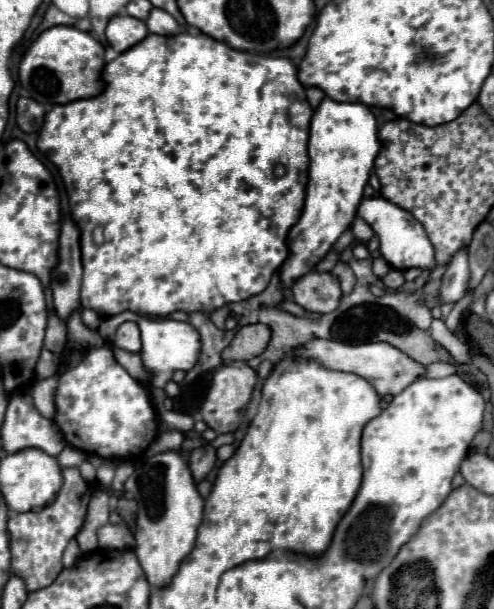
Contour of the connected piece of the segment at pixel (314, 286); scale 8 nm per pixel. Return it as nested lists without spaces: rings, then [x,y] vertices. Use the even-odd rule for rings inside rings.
[[[307,273],[289,289],[289,297],[309,313],[331,313],[339,305],[341,287],[331,273]]]

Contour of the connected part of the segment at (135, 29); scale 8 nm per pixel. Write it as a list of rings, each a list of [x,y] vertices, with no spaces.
[[[115,15],[115,17],[111,17],[105,35],[107,35],[107,41],[111,43],[111,47],[115,51],[123,53],[129,47],[133,47],[135,43],[139,43],[141,39],[145,39],[147,25],[141,19],[135,19],[131,15]]]

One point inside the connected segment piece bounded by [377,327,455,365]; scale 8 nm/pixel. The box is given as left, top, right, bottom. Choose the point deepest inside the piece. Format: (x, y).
(413, 343)

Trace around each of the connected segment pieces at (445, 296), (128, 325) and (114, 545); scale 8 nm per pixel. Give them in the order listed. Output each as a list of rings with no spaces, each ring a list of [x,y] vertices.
[[[459,249],[451,263],[449,269],[443,275],[441,287],[439,287],[439,303],[457,303],[467,289],[467,279],[469,279],[469,265],[467,265],[467,249]]]
[[[125,321],[117,327],[115,339],[113,339],[115,347],[125,349],[129,353],[141,353],[143,345],[141,345],[141,333],[139,333],[139,325],[135,321]]]
[[[103,525],[97,529],[97,539],[101,549],[127,549],[133,547],[133,537],[125,525]]]

